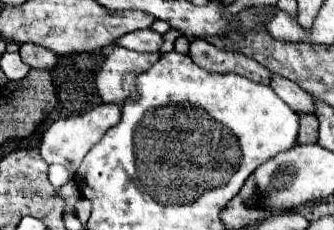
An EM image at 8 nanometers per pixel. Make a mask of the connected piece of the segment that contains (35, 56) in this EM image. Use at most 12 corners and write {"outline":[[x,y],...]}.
{"outline":[[24,43],[20,57],[34,69],[52,69],[56,53]]}

